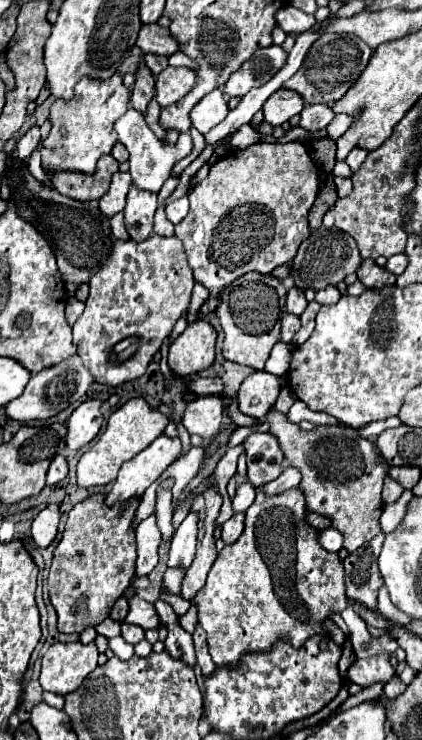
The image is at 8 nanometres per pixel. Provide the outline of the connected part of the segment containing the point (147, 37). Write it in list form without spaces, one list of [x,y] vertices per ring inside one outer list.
[[[144,24],[142,30],[140,30],[140,34],[138,34],[136,46],[144,54],[152,52],[152,54],[162,54],[162,56],[172,56],[172,54],[180,52],[180,46],[172,38],[170,30],[162,28],[158,24]]]

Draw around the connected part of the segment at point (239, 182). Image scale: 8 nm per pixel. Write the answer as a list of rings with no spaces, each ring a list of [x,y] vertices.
[[[256,142],[244,150],[232,150],[222,160],[218,160],[210,168],[210,174],[188,194],[190,212],[176,226],[176,236],[184,244],[188,264],[196,272],[196,282],[208,290],[222,290],[228,286],[228,282],[234,282],[252,270],[270,274],[274,268],[290,262],[298,246],[308,236],[308,212],[316,200],[318,186],[318,170],[300,142]]]

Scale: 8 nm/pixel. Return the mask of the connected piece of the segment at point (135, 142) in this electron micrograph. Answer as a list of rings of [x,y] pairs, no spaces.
[[[128,108],[128,112],[118,118],[118,122],[114,124],[114,130],[118,132],[118,140],[128,148],[130,152],[130,174],[132,174],[132,180],[138,188],[144,188],[144,190],[152,190],[152,192],[158,192],[162,188],[162,184],[170,178],[170,174],[164,174],[164,168],[172,168],[180,158],[188,156],[192,152],[192,138],[190,138],[190,132],[184,132],[180,134],[176,146],[170,146],[168,142],[160,142],[154,132],[146,126],[146,120],[140,112]]]

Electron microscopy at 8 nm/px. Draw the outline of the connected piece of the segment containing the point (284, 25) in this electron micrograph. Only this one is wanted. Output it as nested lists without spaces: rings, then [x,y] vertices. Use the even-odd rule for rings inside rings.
[[[284,6],[282,10],[278,10],[276,22],[278,22],[278,26],[280,26],[286,34],[290,34],[290,32],[300,34],[300,32],[304,32],[304,30],[310,30],[310,28],[316,24],[314,16],[302,12],[302,10],[294,8],[294,6]]]

